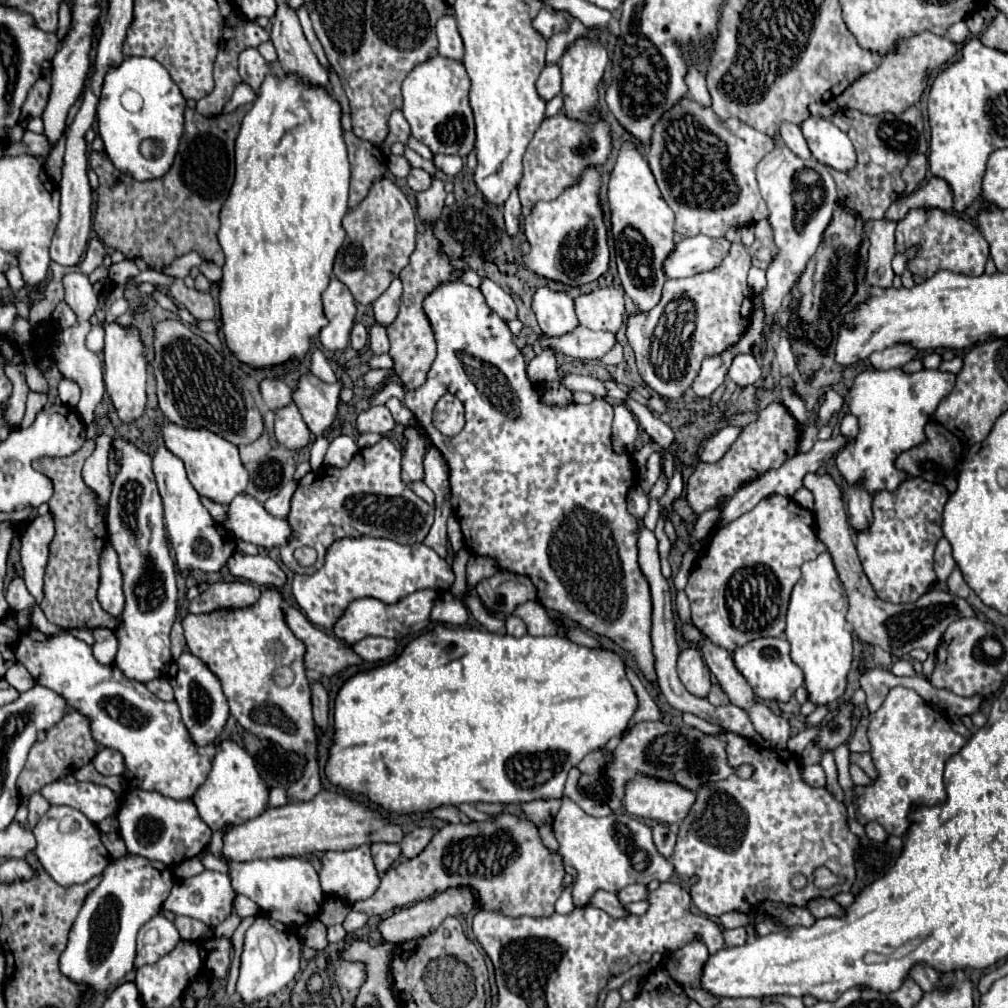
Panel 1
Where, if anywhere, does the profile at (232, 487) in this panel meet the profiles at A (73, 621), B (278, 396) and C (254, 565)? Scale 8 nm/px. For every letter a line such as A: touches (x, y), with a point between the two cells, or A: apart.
A: apart
B: apart
C: apart

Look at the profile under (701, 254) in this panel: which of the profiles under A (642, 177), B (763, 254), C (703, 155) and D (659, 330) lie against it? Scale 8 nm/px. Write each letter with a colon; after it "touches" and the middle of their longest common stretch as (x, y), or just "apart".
A: touches (664, 259)
B: apart
C: touches (702, 234)
D: touches (704, 271)

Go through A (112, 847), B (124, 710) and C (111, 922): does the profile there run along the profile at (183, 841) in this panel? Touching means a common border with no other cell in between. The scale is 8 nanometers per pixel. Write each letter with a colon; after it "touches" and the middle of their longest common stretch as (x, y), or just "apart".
A: touches (122, 840)
B: touches (159, 792)
C: touches (150, 859)

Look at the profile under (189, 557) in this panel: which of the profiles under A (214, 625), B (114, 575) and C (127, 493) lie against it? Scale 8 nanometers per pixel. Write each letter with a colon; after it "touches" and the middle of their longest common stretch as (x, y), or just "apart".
A: apart
B: apart
C: touches (159, 494)

